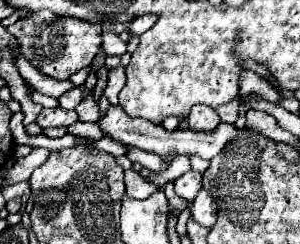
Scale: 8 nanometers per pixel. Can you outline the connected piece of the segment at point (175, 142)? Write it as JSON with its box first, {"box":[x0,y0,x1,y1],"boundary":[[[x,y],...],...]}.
{"box":[98,107,238,161],"boundary":[[[110,107],[106,117],[98,121],[98,125],[102,127],[102,131],[106,135],[110,135],[112,139],[124,143],[124,145],[132,145],[144,151],[152,151],[160,157],[168,157],[172,153],[178,155],[198,155],[206,161],[210,161],[214,155],[218,155],[218,149],[222,149],[222,145],[226,145],[226,141],[232,141],[234,137],[238,137],[238,129],[234,125],[228,123],[220,123],[212,133],[192,133],[190,129],[176,129],[176,131],[166,131],[162,125],[154,125],[146,119],[132,119],[128,117],[120,107]]]}

